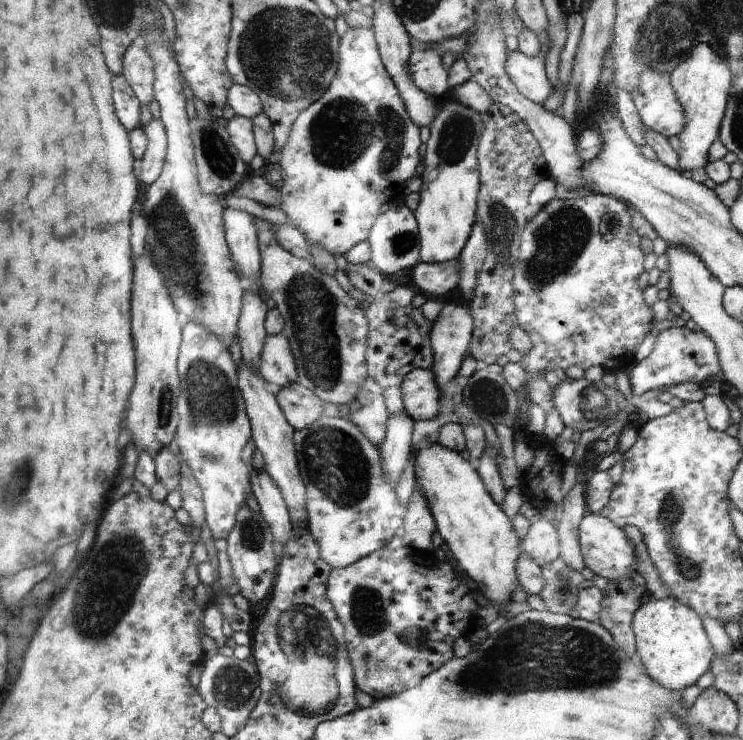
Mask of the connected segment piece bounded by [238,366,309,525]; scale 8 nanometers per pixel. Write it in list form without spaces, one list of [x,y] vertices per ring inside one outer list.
[[[248,366],[242,368],[242,374],[238,374],[238,382],[242,382],[242,394],[246,397],[246,410],[252,419],[254,442],[257,442],[258,452],[264,458],[265,471],[278,486],[286,506],[291,522],[305,522],[309,517],[306,506],[306,487],[302,482],[298,470],[298,461],[293,436],[294,426],[285,417],[284,411],[277,400],[274,388],[271,388],[266,380],[256,372],[252,372]]]

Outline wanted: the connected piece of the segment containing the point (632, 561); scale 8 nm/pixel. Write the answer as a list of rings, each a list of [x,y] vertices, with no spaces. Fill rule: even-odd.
[[[587,513],[578,528],[579,546],[585,563],[595,575],[608,580],[621,580],[636,572],[636,546],[622,528],[615,526],[604,515]]]

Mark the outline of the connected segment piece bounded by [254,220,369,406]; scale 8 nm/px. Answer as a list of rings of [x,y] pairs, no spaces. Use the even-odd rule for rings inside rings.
[[[254,220],[261,252],[262,286],[271,306],[278,308],[285,320],[283,334],[292,346],[300,376],[298,384],[322,400],[338,406],[356,399],[369,374],[366,368],[367,316],[358,302],[350,298],[333,276],[318,270],[311,260],[300,259],[278,242],[276,228],[270,222]]]

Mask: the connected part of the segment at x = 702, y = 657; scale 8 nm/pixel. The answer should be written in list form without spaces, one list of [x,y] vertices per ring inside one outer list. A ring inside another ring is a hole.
[[[671,596],[644,601],[642,610],[634,614],[631,626],[636,636],[637,660],[642,662],[650,678],[667,690],[681,693],[688,686],[696,685],[716,658],[701,616]]]

